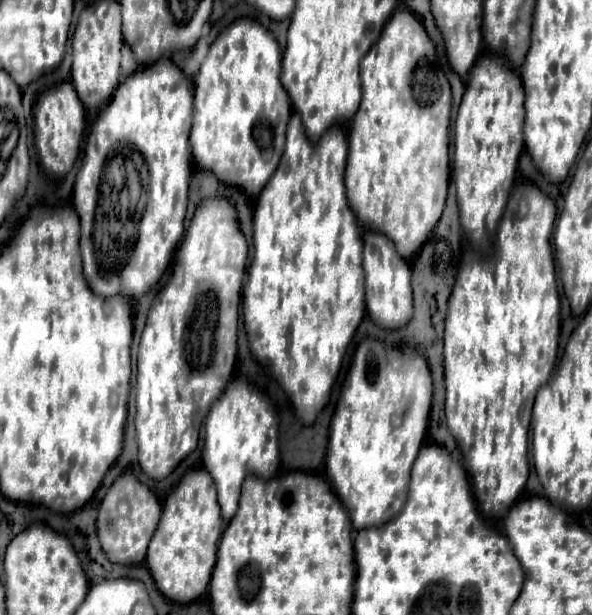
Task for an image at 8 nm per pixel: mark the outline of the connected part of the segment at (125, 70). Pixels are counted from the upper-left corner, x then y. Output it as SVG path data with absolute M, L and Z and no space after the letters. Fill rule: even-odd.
M125 45L121 53L123 53L123 59L121 59L121 77L127 77L127 75L135 73L135 71L137 71L141 65L135 61L133 51L129 49L129 45Z

